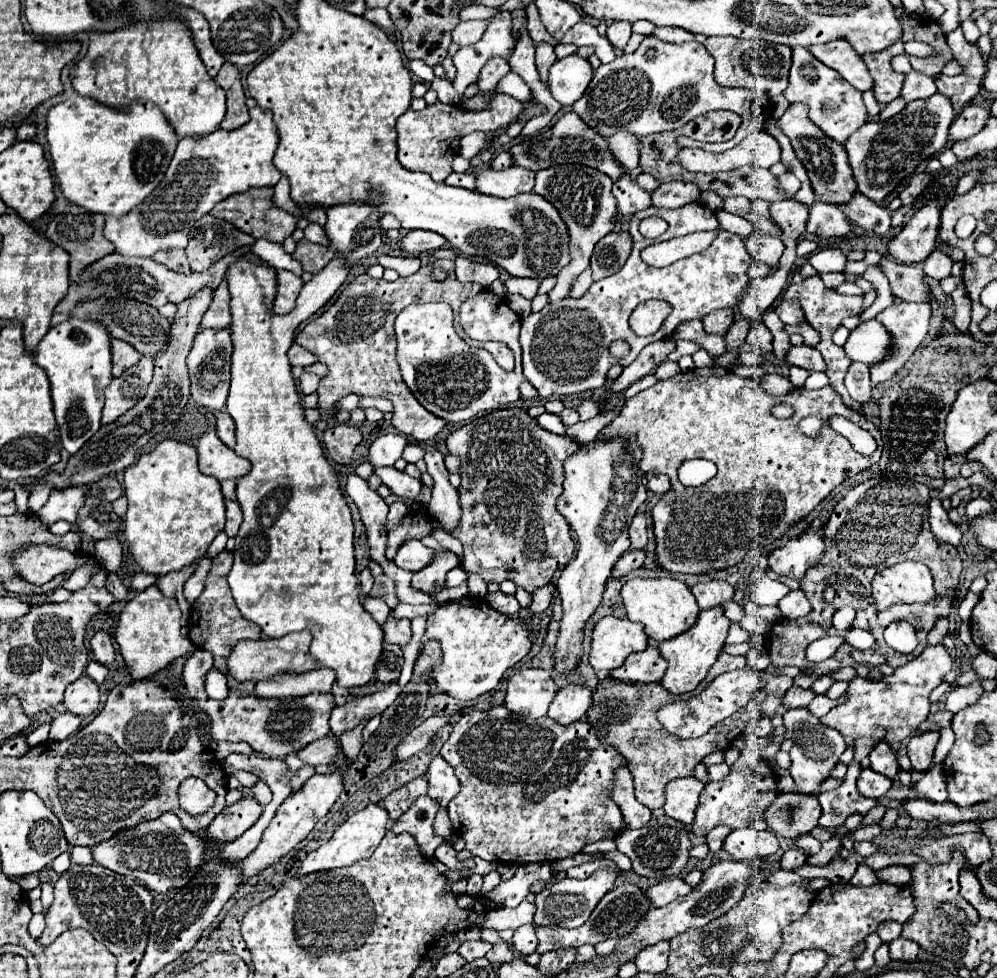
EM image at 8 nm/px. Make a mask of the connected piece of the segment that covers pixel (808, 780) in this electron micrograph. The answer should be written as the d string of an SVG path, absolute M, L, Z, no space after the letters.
M807 707L803 709L789 709L783 713L783 725L785 725L785 739L793 741L791 747L791 767L789 773L799 787L799 793L803 795L817 795L817 787L823 779L829 777L829 771L837 765L839 755L847 749L845 739L839 731L833 731L833 727L825 727L821 719L817 719Z

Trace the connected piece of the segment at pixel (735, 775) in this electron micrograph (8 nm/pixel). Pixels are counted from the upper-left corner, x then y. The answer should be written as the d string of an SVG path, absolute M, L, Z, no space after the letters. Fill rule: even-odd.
M761 737L761 739L755 739L755 743L745 743L745 747L741 751L741 759L731 767L731 773L717 783L705 785L701 799L699 799L697 813L695 813L695 821L693 821L693 833L695 835L707 835L717 825L727 825L731 829L751 827L751 829L759 831L752 827L753 821L765 820L761 818L763 811L777 797L775 773L763 761L763 747L767 745L767 741L769 741L769 737L765 737L765 739ZM763 787L765 787L765 791L763 791Z

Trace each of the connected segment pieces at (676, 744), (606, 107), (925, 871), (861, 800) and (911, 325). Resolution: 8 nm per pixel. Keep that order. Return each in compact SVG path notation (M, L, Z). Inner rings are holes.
M605 679L599 681L599 685L593 691L593 707L587 711L589 725L597 731L599 739L603 743L609 743L615 747L617 753L621 753L627 763L629 771L635 779L635 797L647 805L649 809L663 807L665 797L663 789L669 781L677 777L689 777L693 775L693 767L709 753L713 751L725 751L733 739L745 731L749 717L745 715L745 707L737 713L733 713L729 719L721 721L717 727L711 727L707 735L697 739L679 739L667 733L655 713L665 703L673 703L681 699L681 695L669 693L659 681L657 683L617 683L617 679Z
M649 35L641 41L637 51L629 55L619 55L615 61L601 65L585 91L585 95L573 103L573 111L599 135L611 137L617 131L629 131L637 137L655 133L655 131L667 131L675 127L683 127L689 119L713 111L713 109L731 109L737 115L741 115L743 123L735 135L735 139L717 143L713 151L721 149L727 151L741 139L745 139L749 133L755 133L763 129L763 123L769 119L767 109L763 107L763 113L755 119L751 117L751 105L757 99L757 93L749 89L731 89L721 87L713 79L713 57L707 53L707 49L697 43L665 43L655 35ZM643 45L649 45L657 51L655 59L643 57Z
M957 849L957 853L951 855L951 861L947 863L927 863L925 859L921 859L917 865L911 867L911 895L915 899L915 915L903 925L903 933L901 937L905 939L913 939L915 943L919 943L919 947L927 949L927 951L933 951L935 955L939 957L945 957L945 955L951 955L951 953L957 953L957 951L965 951L965 945L967 945L967 933L963 931L963 927L957 925L957 921L949 919L947 915L943 915L941 911L941 903L949 901L951 905L955 907L961 907L971 921L977 921L979 915L977 911L973 909L971 903L967 903L961 895L959 895L959 871L963 869L965 865L965 855Z
M855 761L849 763L849 771L845 779L841 781L841 785L833 791L819 795L819 803L823 807L823 815L819 819L821 827L839 827L851 813L865 815L869 813L871 807L877 805L875 799L867 799L859 795L857 785L855 785L859 771L861 771L859 763Z
M903 301L901 305L895 305L895 307L889 307L889 309L883 309L883 313L877 315L877 321L883 323L883 327L887 327L887 331L893 335L893 341L897 347L891 347L889 349L889 355L885 357L885 361L869 367L871 369L871 383L873 385L879 385L891 377L895 377L903 365L909 361L909 357L913 355L913 351L921 345L921 341L925 339L927 335L927 327L929 327L929 317L931 317L931 307L929 303L907 303Z

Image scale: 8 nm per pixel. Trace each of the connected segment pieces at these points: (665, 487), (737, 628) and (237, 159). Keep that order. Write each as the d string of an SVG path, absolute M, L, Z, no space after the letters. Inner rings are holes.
M653 475L647 483L647 489L653 493L665 493L665 491L669 491L669 487L671 487L671 483L669 483L667 475Z
M733 623L733 625L730 626L729 629L729 634L726 638L726 644L731 645L731 644L738 644L738 643L743 643L743 641L748 642L749 641L749 631L745 631L739 623Z
M259 105L251 109L251 121L239 129L217 129L203 139L181 139L161 185L129 215L121 219L109 217L105 237L121 255L155 255L157 251L185 249L189 225L209 213L217 203L233 193L275 185L279 181L281 171L273 163L277 143L279 135L271 111Z

